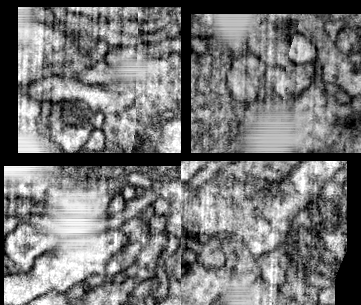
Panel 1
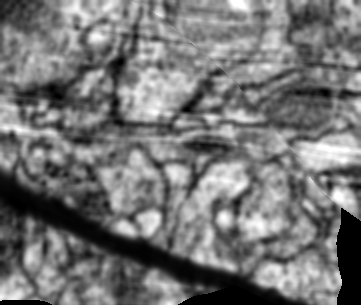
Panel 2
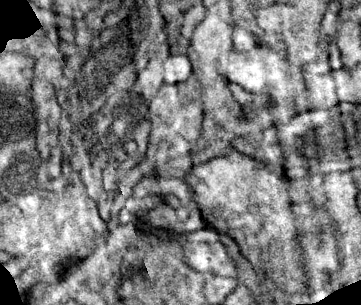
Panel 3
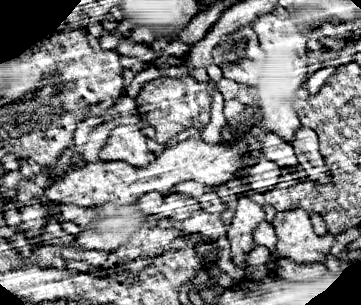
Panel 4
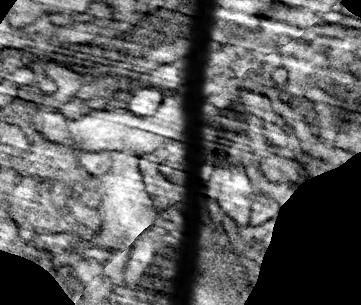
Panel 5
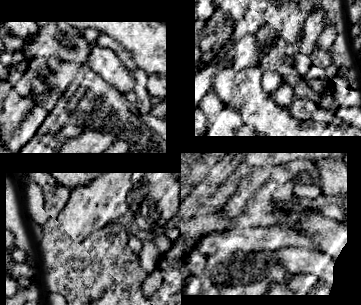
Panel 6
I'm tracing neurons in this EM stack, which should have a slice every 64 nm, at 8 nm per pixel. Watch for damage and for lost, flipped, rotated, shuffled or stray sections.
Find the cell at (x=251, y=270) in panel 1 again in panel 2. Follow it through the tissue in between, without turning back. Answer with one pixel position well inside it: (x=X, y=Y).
(x=49, y=281)

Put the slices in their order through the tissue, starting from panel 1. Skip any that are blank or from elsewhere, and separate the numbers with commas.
1, 4, 6, 5, 3, 2

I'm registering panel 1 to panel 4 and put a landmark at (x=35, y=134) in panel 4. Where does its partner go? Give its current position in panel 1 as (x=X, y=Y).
(x=92, y=183)

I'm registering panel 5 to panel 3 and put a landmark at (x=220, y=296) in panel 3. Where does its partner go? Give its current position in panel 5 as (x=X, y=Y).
(x=269, y=213)

